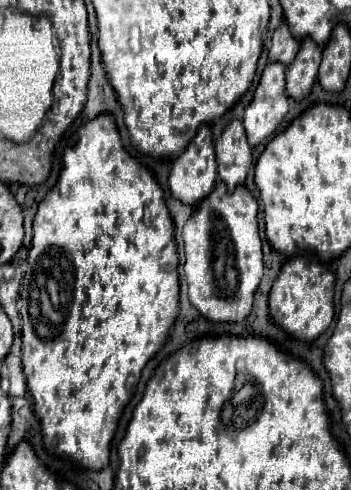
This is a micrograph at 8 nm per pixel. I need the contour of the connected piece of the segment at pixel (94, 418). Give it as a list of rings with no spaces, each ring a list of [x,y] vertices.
[[[100,113],[98,117],[90,119],[88,123],[80,126],[68,140],[62,157],[62,171],[60,171],[58,183],[40,201],[36,217],[34,217],[34,239],[32,239],[32,247],[28,253],[28,265],[30,265],[30,271],[22,279],[22,287],[20,287],[22,307],[24,307],[24,309],[20,309],[22,365],[24,365],[24,375],[28,381],[28,391],[34,399],[34,411],[42,421],[44,445],[50,451],[56,451],[56,455],[64,453],[64,455],[76,457],[76,461],[88,469],[102,469],[108,463],[110,441],[116,433],[120,413],[126,407],[126,403],[130,401],[144,365],[164,345],[168,331],[170,331],[174,319],[178,317],[178,291],[180,291],[174,223],[172,223],[172,217],[164,203],[164,193],[153,173],[146,167],[142,167],[140,163],[134,163],[134,159],[126,153],[126,149],[122,147],[114,117],[110,113]]]

